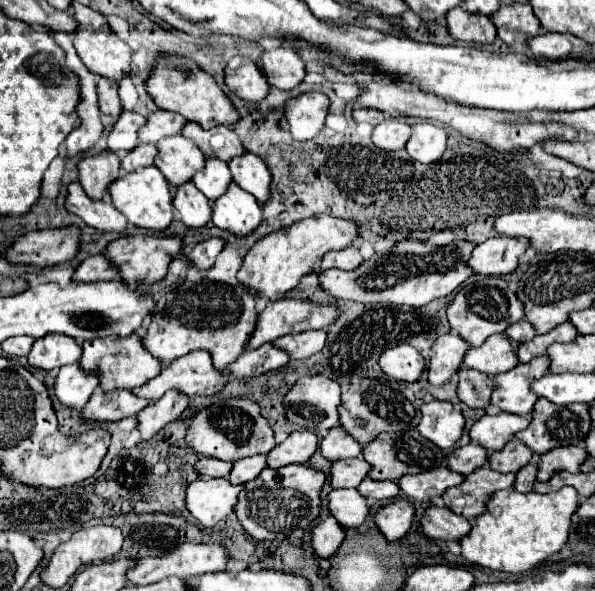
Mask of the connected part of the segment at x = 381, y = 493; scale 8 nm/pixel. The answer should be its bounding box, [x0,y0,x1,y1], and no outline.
[358,477,402,501]

